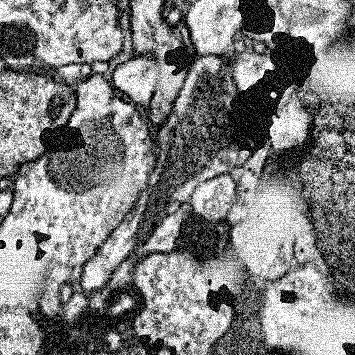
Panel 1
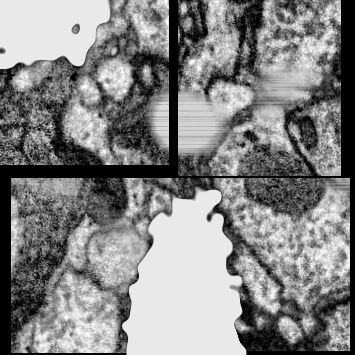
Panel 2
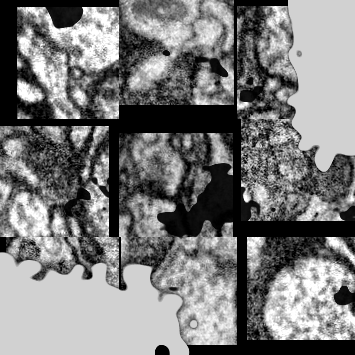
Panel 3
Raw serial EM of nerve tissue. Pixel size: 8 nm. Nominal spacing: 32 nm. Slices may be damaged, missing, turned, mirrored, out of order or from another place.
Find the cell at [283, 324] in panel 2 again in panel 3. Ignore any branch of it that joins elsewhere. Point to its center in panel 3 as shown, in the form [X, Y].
[82, 100]

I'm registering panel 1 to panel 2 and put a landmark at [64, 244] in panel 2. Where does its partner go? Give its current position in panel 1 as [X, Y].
[317, 235]

